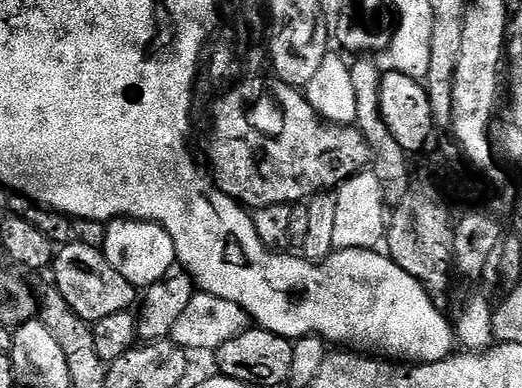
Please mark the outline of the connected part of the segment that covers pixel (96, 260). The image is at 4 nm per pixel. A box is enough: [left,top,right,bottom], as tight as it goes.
[51,240,138,324]

